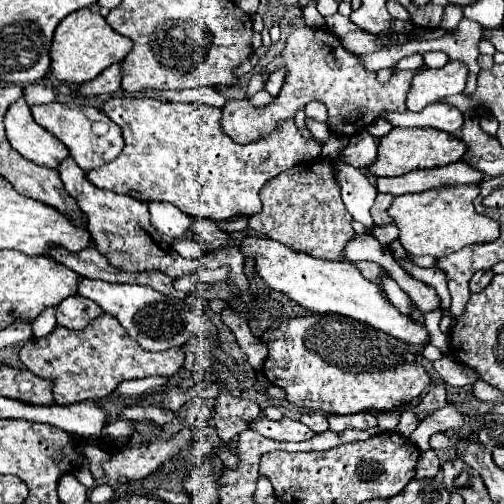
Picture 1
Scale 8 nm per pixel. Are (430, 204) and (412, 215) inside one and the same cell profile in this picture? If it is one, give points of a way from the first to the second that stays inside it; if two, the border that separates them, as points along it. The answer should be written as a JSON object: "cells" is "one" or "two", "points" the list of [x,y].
{"cells":"one","points":[[419,214]]}

